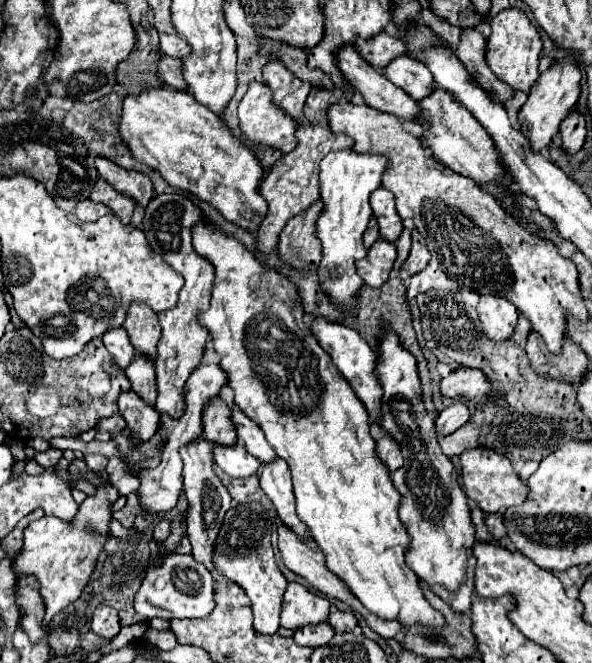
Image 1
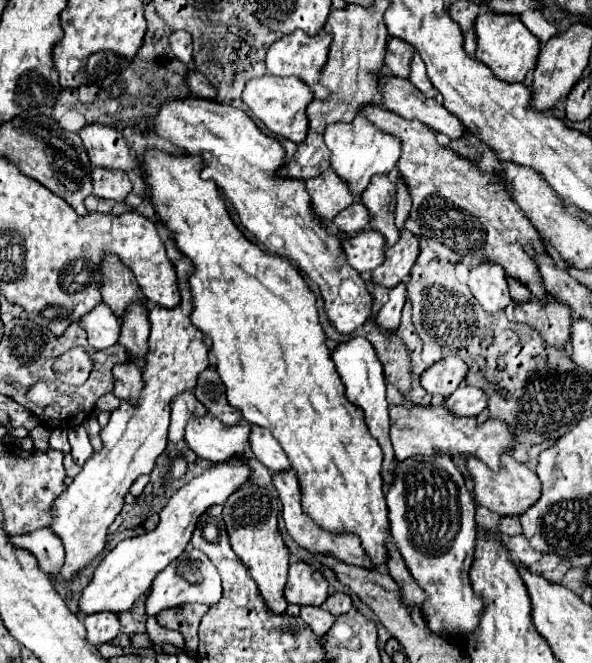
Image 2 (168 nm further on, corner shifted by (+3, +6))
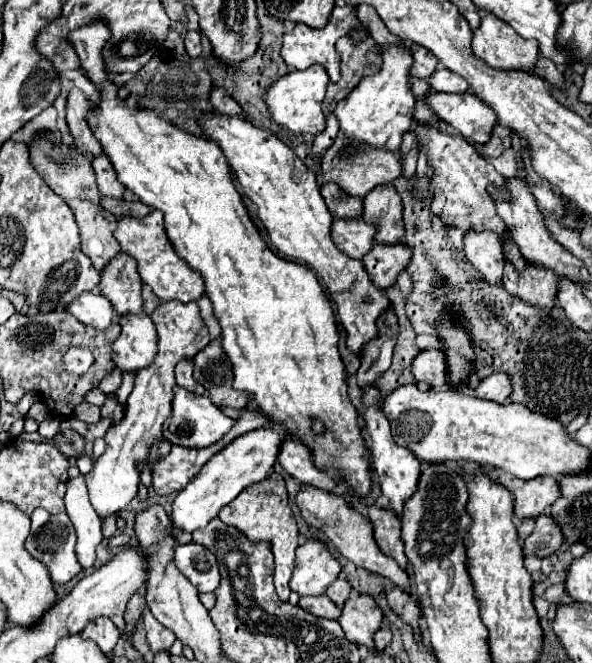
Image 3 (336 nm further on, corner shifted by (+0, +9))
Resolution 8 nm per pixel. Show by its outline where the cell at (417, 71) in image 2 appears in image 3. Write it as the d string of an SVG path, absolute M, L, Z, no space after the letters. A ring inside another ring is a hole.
M437 66L435 74L429 78L429 84L435 92L469 92L467 80L459 78L459 74L451 74L445 66Z

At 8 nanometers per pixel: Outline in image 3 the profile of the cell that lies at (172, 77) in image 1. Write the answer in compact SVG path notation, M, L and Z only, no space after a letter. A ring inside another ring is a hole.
M213 88L211 90L211 104L213 108L219 112L219 114L225 114L225 116L241 116L245 118L241 106L227 96L227 92L223 88Z

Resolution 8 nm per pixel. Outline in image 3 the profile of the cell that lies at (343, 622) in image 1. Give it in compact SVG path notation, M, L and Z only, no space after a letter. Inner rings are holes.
M337 578L337 580L327 588L325 594L327 594L339 608L343 608L345 600L347 600L349 594L351 594L351 584L349 584L347 580L343 580L343 578Z

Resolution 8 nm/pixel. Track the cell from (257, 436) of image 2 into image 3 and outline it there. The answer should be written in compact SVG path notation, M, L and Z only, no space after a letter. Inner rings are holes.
M287 440L281 448L279 454L279 464L283 466L285 472L289 472L293 478L297 478L301 484L307 486L315 486L327 492L333 492L337 482L335 478L331 478L327 472L319 470L313 462L313 454L309 452L311 448L307 448L303 442L299 440Z

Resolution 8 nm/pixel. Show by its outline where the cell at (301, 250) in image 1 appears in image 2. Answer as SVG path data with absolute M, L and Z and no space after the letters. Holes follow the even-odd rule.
M326 169L320 177L310 179L306 183L310 193L310 209L322 225L330 225L342 209L346 209L354 199L346 187L346 183L332 171Z

